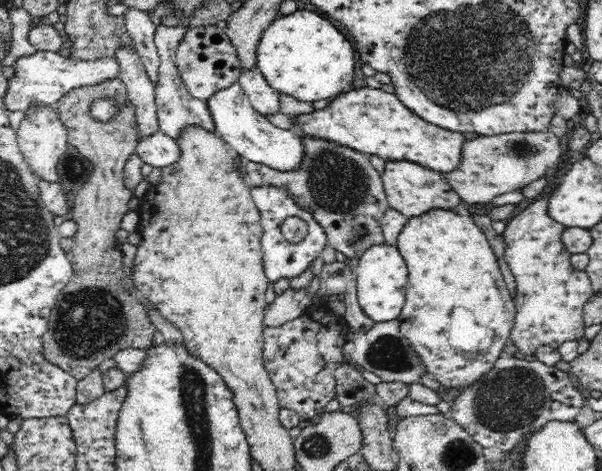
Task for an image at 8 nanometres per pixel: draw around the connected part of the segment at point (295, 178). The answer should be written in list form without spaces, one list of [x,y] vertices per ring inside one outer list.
[[[302,135],[302,144],[305,148],[305,159],[294,171],[278,171],[266,165],[244,162],[244,182],[250,187],[276,186],[284,187],[296,200],[300,208],[310,212],[314,219],[324,228],[327,243],[336,251],[341,251],[346,257],[358,259],[369,247],[385,243],[380,220],[389,207],[384,191],[381,173],[370,163],[369,156],[352,150],[346,145],[338,145],[326,139],[316,139],[309,135]]]

